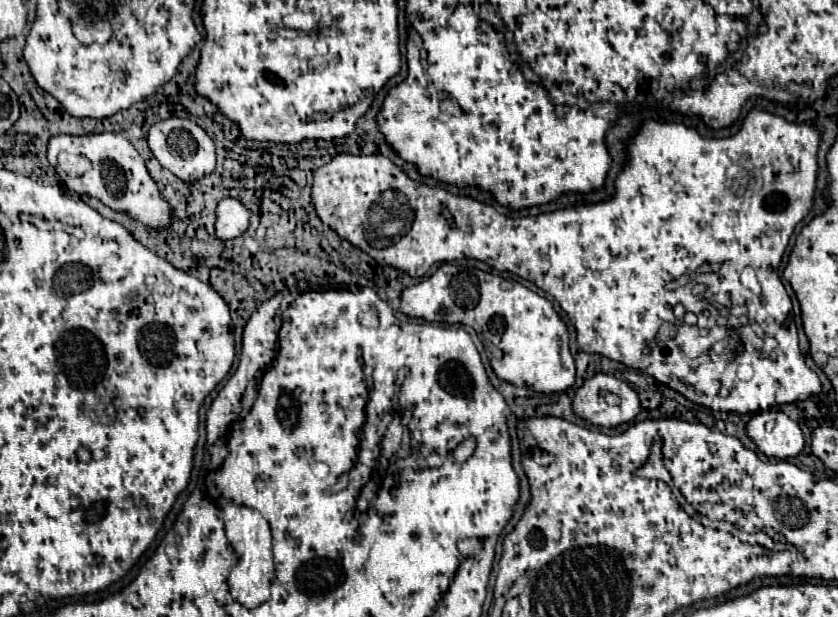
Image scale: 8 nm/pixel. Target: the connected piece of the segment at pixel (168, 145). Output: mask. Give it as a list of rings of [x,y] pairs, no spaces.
[[[172,116],[162,122],[156,122],[148,132],[148,146],[156,156],[156,160],[184,182],[194,182],[214,172],[214,166],[216,166],[214,142],[196,122],[188,118],[184,120],[184,118]]]

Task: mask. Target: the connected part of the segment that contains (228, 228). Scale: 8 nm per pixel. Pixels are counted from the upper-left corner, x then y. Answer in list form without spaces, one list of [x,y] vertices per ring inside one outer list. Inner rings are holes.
[[[226,197],[216,208],[215,233],[218,240],[238,238],[248,228],[250,212],[238,202],[237,198]]]

